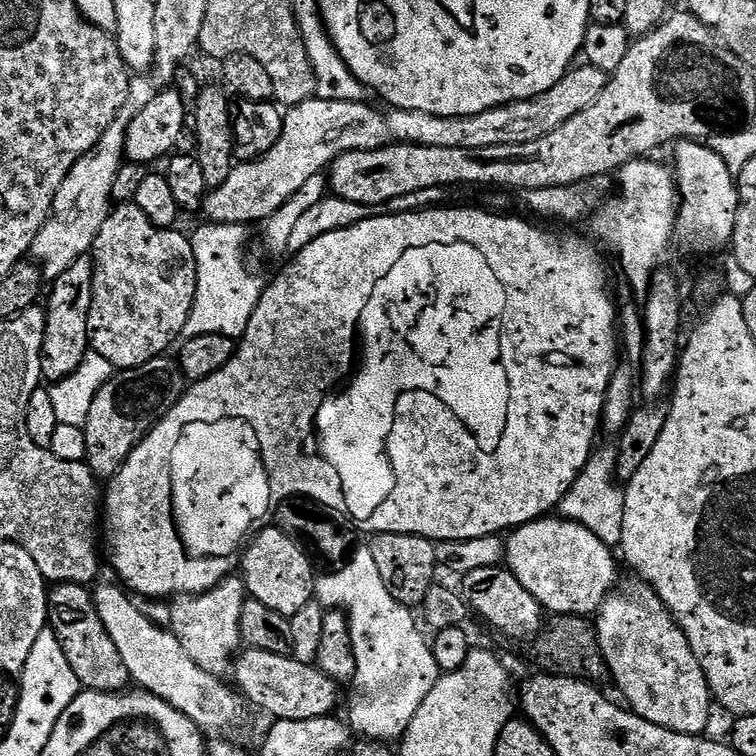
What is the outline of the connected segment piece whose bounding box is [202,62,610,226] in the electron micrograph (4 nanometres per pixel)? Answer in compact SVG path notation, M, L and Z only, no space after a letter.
M587 62L581 65L581 68L573 67L554 87L534 98L519 100L513 104L503 104L500 108L486 110L482 114L473 116L438 116L401 108L384 113L371 108L368 102L334 102L319 98L293 104L284 112L284 125L278 142L274 142L270 151L257 160L237 163L232 169L230 178L226 178L222 186L209 191L204 201L203 215L208 215L205 217L213 224L253 226L252 224L258 223L259 225L261 222L267 222L287 200L298 194L298 189L308 179L321 175L342 154L378 150L386 147L387 144L421 144L422 146L443 146L449 150L482 150L482 146L518 146L522 142L534 142L538 138L546 138L546 134L570 122L574 114L586 110L586 106L594 106L594 102L598 102L598 94L606 90L610 79L609 73L598 70Z

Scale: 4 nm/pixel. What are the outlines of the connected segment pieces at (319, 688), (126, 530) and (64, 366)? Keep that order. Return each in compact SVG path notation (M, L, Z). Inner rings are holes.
M257 648L245 651L243 656L234 664L235 687L249 705L252 703L254 707L269 712L276 720L305 720L330 716L337 711L337 681L321 672L315 664L303 664L293 655L270 654Z
M437 206L415 212L399 212L396 210L392 212L393 216L372 214L369 215L368 219L349 228L340 228L332 233L322 234L320 238L315 238L314 242L310 242L301 252L295 253L291 257L293 260L273 278L272 284L270 280L263 294L260 295L258 306L250 318L250 326L246 328L243 336L239 337L236 352L230 360L216 373L210 374L210 378L195 381L181 395L180 401L146 433L144 441L133 450L130 458L126 458L126 462L120 467L118 474L113 476L107 485L106 495L102 500L102 532L105 537L108 535L108 552L112 555L112 568L120 575L118 577L119 583L129 593L135 594L137 597L149 596L152 600L160 600L163 596L172 596L171 598L199 596L201 592L208 592L212 588L217 588L223 580L227 580L237 571L237 557L241 555L242 549L253 531L252 524L261 523L260 525L263 525L265 523L263 520L268 515L269 519L281 504L291 501L293 498L307 498L333 513L341 512L341 514L336 513L341 517L349 516L349 518L344 518L351 521L361 533L410 534L411 536L425 536L427 540L433 542L500 536L513 528L520 528L532 520L539 520L545 514L553 511L553 501L551 504L550 501L544 500L544 487L548 484L548 468L554 467L555 464L561 464L560 480L564 483L564 486L571 486L578 478L582 466L586 466L588 457L592 455L594 445L597 443L597 441L595 442L596 431L599 433L602 428L604 399L608 393L608 383L612 380L614 365L617 363L615 360L618 313L613 293L611 291L608 293L608 276L604 273L604 260L600 257L599 250L590 241L583 240L580 236L564 236L559 240L558 237L543 232L538 225L531 224L530 221L523 220L520 216L499 216L498 213L487 212L484 208L448 207Z
M91 255L80 256L70 270L51 281L52 290L46 303L44 314L44 332L42 342L41 377L45 381L55 382L66 379L78 370L90 350L88 342L88 319L90 302L94 298L94 270Z

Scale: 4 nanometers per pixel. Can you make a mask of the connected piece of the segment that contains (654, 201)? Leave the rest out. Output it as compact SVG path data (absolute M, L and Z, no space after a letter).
M641 158L631 160L625 164L618 173L618 190L620 196L616 196L600 212L600 220L608 231L608 236L616 246L616 252L620 255L620 264L624 267L623 279L631 285L636 294L647 293L652 287L652 281L657 275L656 267L660 259L668 252L668 247L673 247L676 234L676 221L678 219L678 180L672 177L672 172L664 164L652 160L656 158Z

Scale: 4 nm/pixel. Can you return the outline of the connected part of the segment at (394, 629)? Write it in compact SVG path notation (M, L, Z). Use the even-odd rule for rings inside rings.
M357 547L354 558L340 572L329 572L321 575L314 584L314 596L325 609L339 610L348 615L348 625L352 634L354 658L356 659L355 687L365 692L364 700L356 700L346 715L347 723L357 737L368 742L399 741L406 734L414 714L418 714L418 706L426 702L426 694L434 690L441 678L441 670L432 653L432 645L420 633L416 625L413 609L398 602L390 590L386 590L386 582L382 582L382 574L378 570L378 562L374 562L371 547Z

